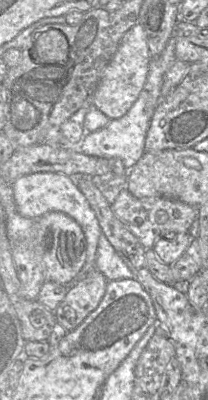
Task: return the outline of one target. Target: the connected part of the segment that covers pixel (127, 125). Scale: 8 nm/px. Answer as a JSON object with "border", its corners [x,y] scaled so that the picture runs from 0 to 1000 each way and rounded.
{"border":[[[827,93],[779,135],[731,145],[697,215],[615,283],[572,298],[534,300],[510,318],[471,328],[413,333],[375,365],[380,375],[428,390],[490,393],[519,400],[577,398],[606,425],[630,425],[702,380],[702,343],[745,275],[779,250],[774,225],[788,198],[846,150],[846,105],[841,95]]]}

